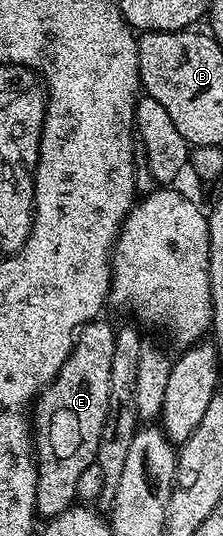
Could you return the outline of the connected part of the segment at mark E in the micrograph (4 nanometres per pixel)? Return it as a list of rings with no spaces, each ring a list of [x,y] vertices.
[[[103,320],[86,323],[78,331],[68,360],[38,395],[32,407],[32,441],[38,463],[36,514],[49,520],[75,505],[80,472],[95,465],[97,444],[108,416],[108,380],[112,380],[115,327]]]

